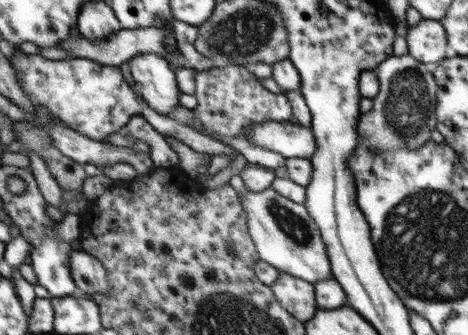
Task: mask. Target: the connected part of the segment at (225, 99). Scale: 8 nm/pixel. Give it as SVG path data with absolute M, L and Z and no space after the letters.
M227 65L226 67L212 67L195 73L195 96L197 106L192 111L202 122L200 133L220 141L224 138L246 137L248 127L267 121L283 122L289 121L293 115L292 104L286 94L275 94L266 90L257 77L252 73L251 67L242 65Z

